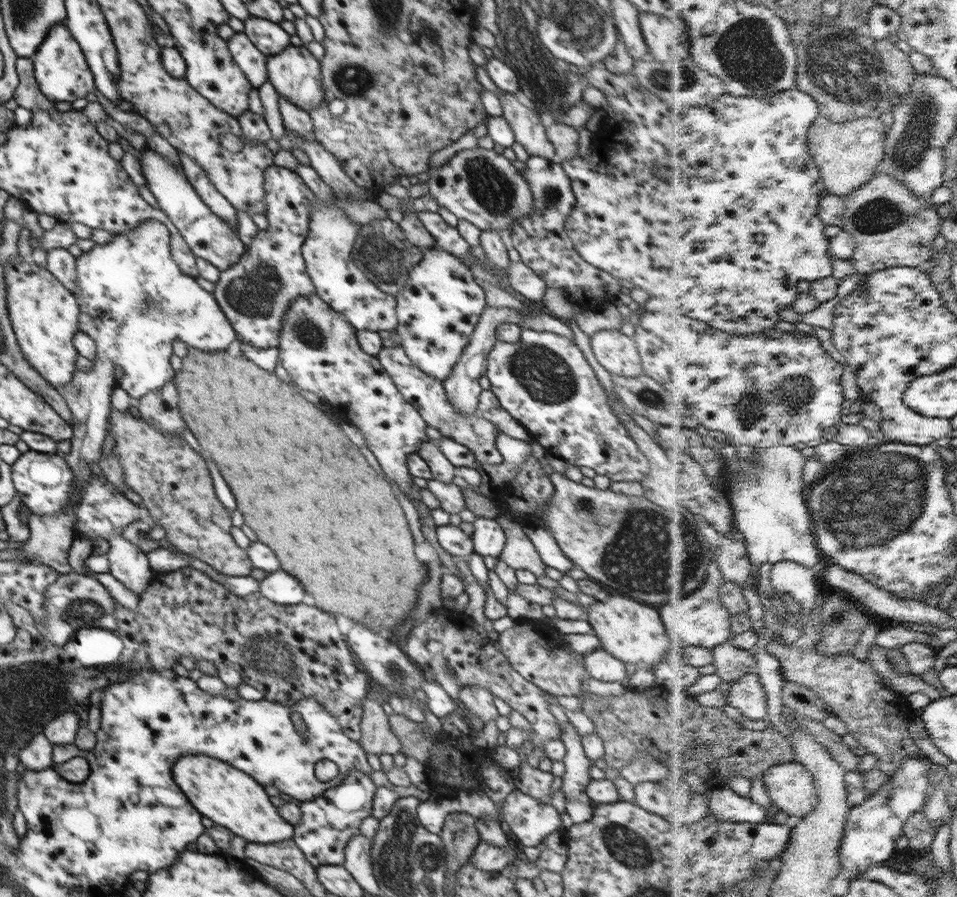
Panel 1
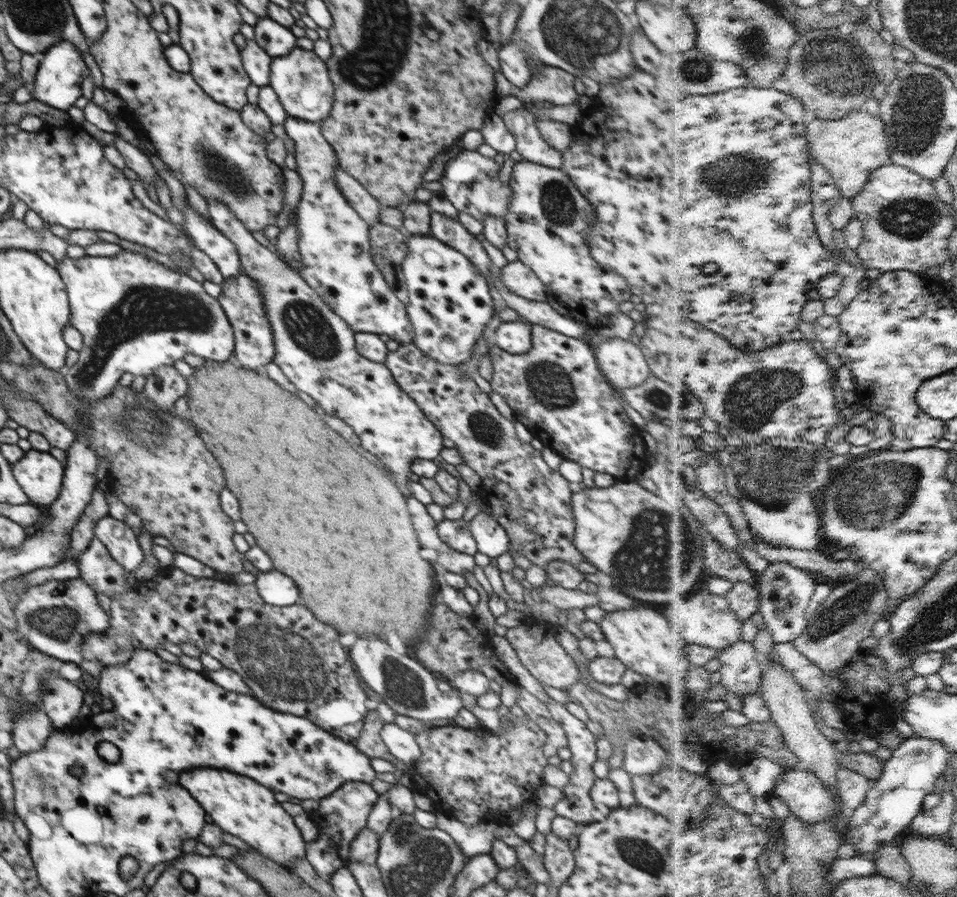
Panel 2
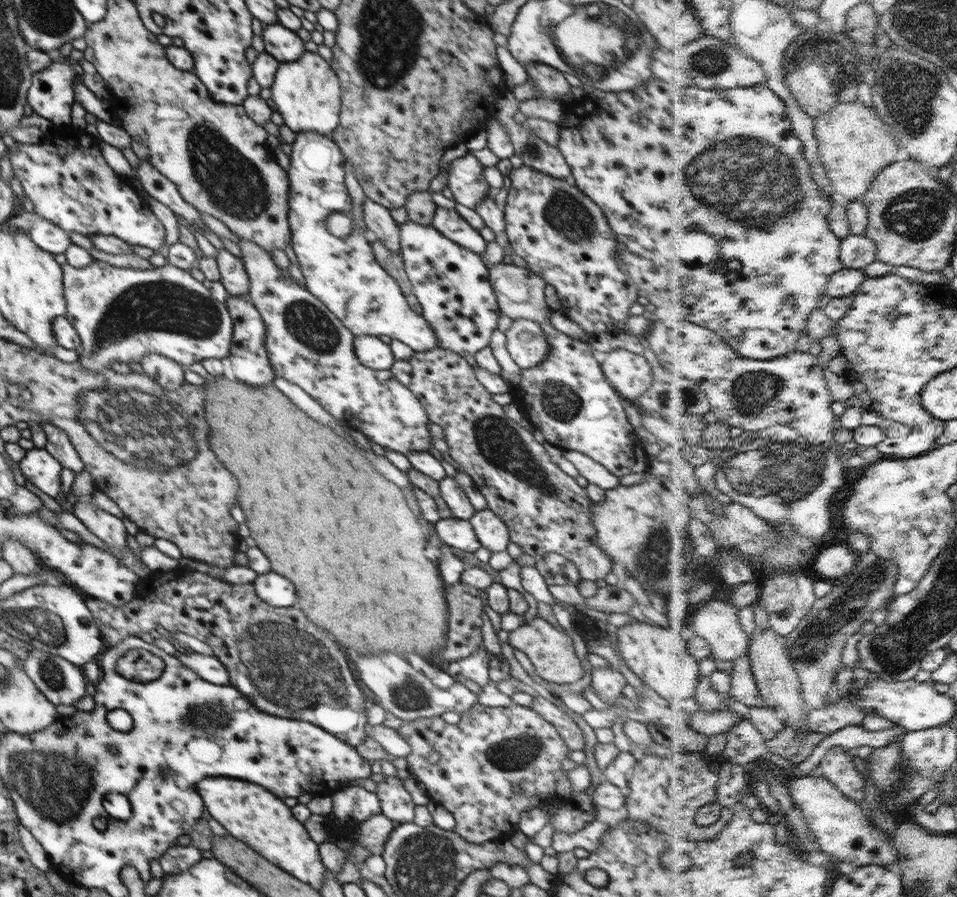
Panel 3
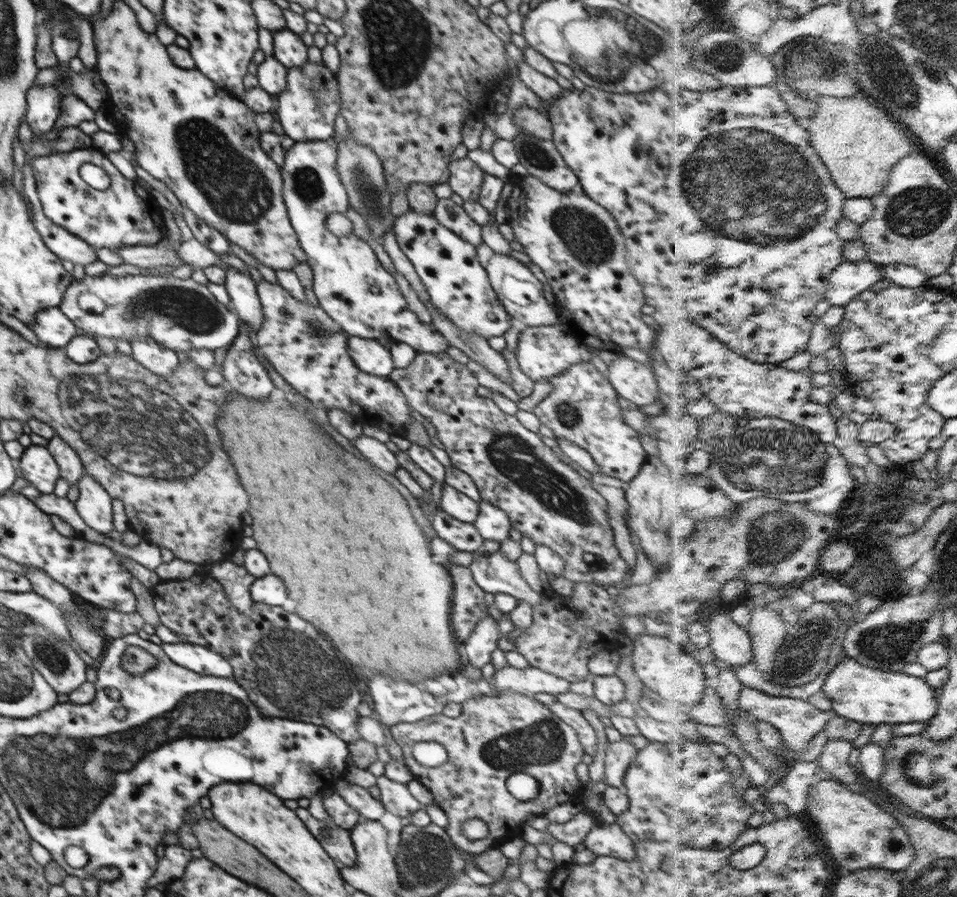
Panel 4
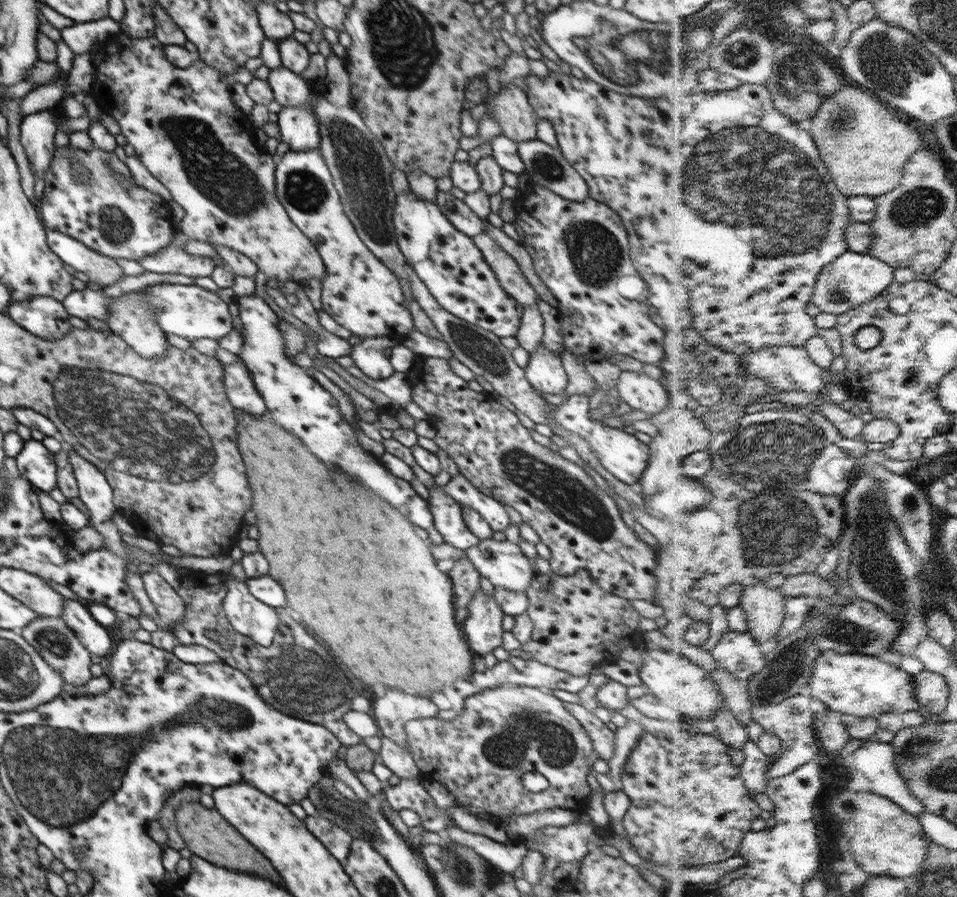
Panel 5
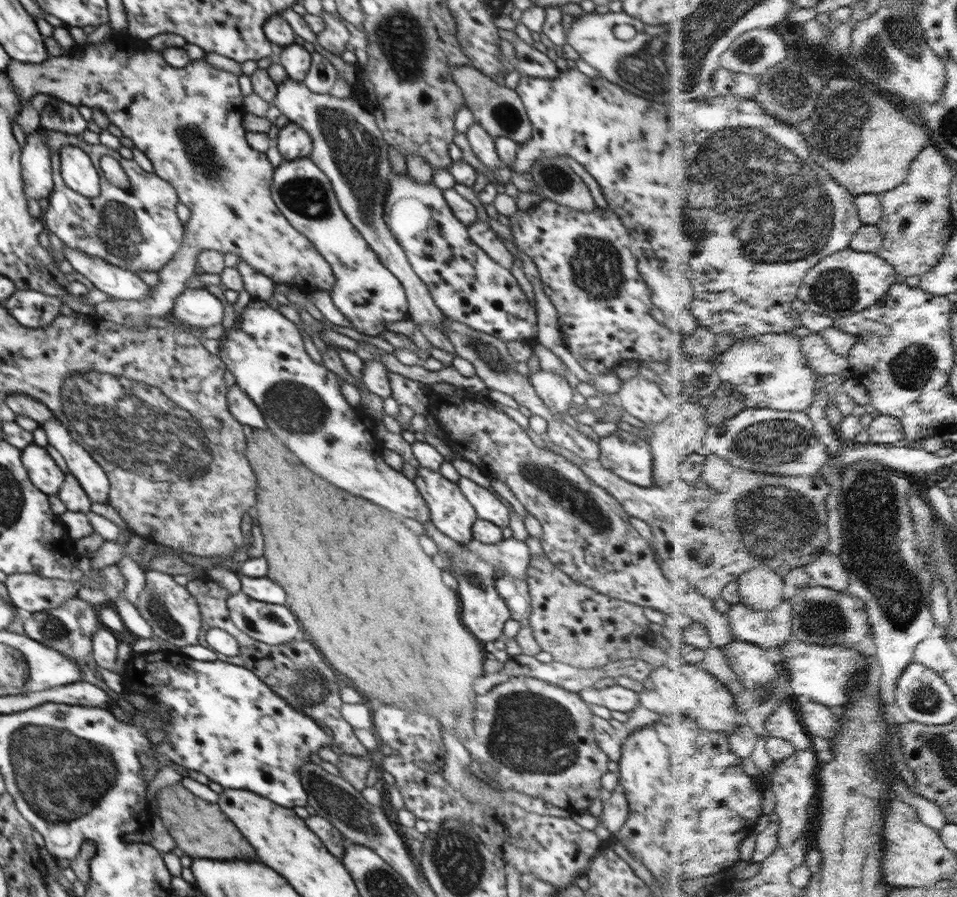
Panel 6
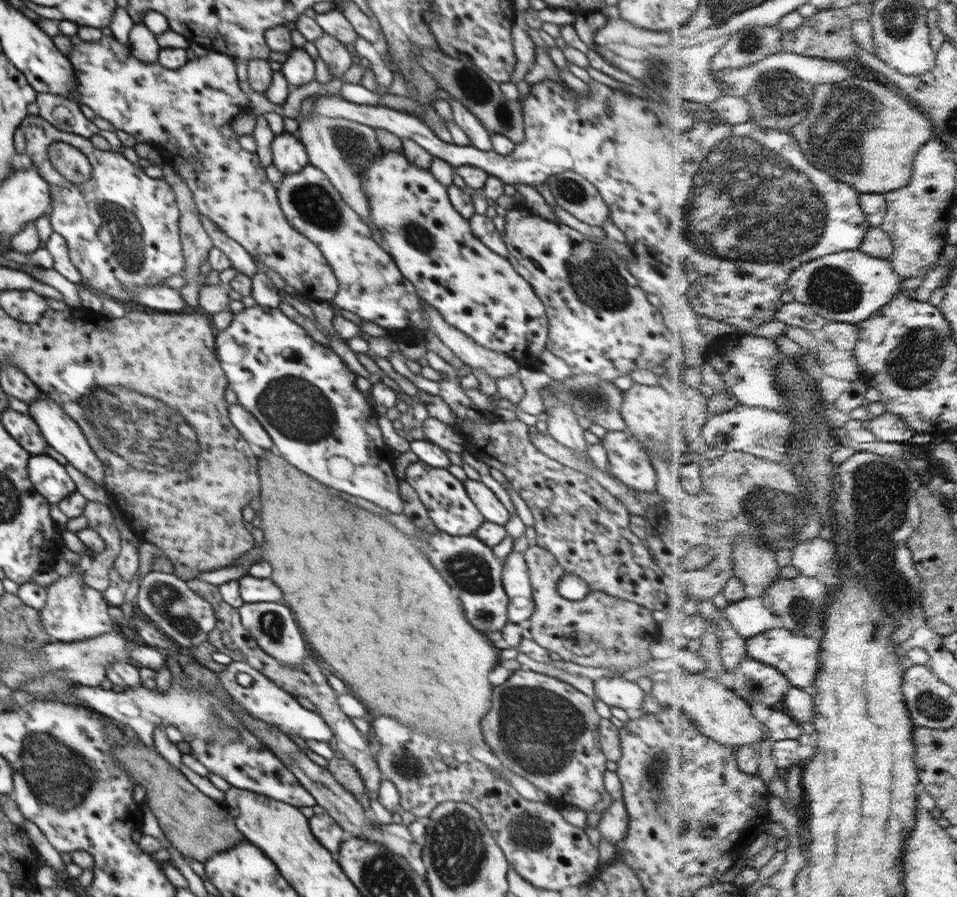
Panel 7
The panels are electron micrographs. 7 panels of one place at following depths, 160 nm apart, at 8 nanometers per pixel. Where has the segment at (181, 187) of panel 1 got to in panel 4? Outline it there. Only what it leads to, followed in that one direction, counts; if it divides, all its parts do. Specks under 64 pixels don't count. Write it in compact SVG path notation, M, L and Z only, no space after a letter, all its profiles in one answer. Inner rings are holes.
M230 267L224 283L231 297L234 308L243 324L249 324L249 328L257 333L264 322L262 303L257 293L257 283L248 275Z

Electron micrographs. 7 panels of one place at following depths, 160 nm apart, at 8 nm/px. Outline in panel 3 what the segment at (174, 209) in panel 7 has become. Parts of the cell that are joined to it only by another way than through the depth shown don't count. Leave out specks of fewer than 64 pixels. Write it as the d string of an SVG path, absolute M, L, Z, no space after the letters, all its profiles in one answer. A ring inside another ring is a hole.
M72 140L66 150L56 150L50 144L35 146L12 141L6 144L10 149L12 170L20 180L24 194L34 205L34 212L42 218L69 233L77 232L89 237L95 234L117 236L131 245L145 246L155 252L162 251L165 243L163 222L152 213L149 205L129 181L120 178L108 166L97 145L81 148ZM38 152L42 152L40 156L44 156L44 152L50 152L50 160L38 160L34 165Z

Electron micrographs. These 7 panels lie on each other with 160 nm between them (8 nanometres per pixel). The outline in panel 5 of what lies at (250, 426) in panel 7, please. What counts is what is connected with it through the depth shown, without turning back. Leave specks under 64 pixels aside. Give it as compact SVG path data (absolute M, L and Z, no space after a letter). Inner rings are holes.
M238 357L232 365L224 366L224 384L226 397L236 412L247 412L253 416L266 414L266 404L260 396L260 392L254 386L251 374L246 365Z

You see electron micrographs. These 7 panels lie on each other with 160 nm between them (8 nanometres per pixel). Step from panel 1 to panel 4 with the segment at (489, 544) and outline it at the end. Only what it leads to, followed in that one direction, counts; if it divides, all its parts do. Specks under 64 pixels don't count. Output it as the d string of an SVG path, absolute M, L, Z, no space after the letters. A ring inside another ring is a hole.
M488 501L479 502L479 513L473 523L483 539L501 542L510 538L511 520L509 516L497 506Z

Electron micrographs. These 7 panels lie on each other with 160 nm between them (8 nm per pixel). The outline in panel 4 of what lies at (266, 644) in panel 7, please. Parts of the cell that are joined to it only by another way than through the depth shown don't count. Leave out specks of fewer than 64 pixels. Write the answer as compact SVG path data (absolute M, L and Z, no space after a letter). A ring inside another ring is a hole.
M229 559L206 566L206 571L223 586L232 607L238 613L242 615L252 613L253 601L250 585L255 581L255 576L252 576L243 566L235 565Z

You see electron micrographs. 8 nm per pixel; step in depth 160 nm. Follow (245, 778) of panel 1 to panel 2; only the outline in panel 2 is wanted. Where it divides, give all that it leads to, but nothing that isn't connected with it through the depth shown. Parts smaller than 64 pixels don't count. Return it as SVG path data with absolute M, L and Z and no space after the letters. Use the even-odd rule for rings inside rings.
M193 768L179 773L180 783L202 805L223 832L244 840L254 851L272 859L283 867L295 858L306 858L307 842L296 826L293 816L274 799L274 791L259 782L229 770Z

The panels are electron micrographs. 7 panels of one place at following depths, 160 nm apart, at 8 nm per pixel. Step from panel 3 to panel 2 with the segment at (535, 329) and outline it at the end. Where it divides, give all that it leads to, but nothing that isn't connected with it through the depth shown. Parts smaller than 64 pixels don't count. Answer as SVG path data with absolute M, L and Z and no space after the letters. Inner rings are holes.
M523 319L501 323L495 332L495 346L512 354L528 352L532 346L531 327Z

